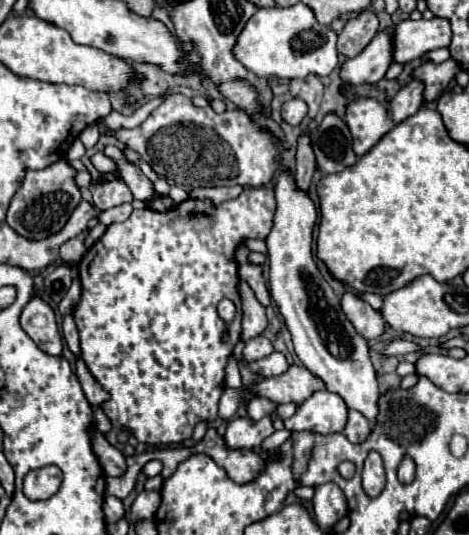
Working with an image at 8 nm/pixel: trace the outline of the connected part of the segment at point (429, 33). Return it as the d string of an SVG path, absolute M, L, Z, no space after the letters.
M434 17L432 21L400 21L394 25L392 35L392 59L396 63L408 63L418 59L422 53L448 47L452 41L450 23L446 19Z

